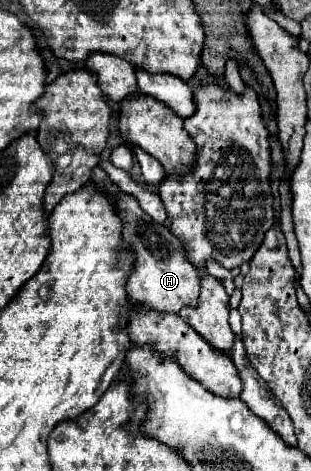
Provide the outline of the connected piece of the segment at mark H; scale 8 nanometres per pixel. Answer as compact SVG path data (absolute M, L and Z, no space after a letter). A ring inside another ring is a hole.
M94 168L92 182L96 182L98 188L106 190L116 200L120 208L120 216L124 220L126 246L136 256L136 262L126 286L132 304L138 310L156 310L162 314L178 314L182 306L198 306L200 272L188 262L184 244L168 228L154 222L146 212L142 212L138 200L130 194L124 194L116 184L112 184L108 174L102 168Z

